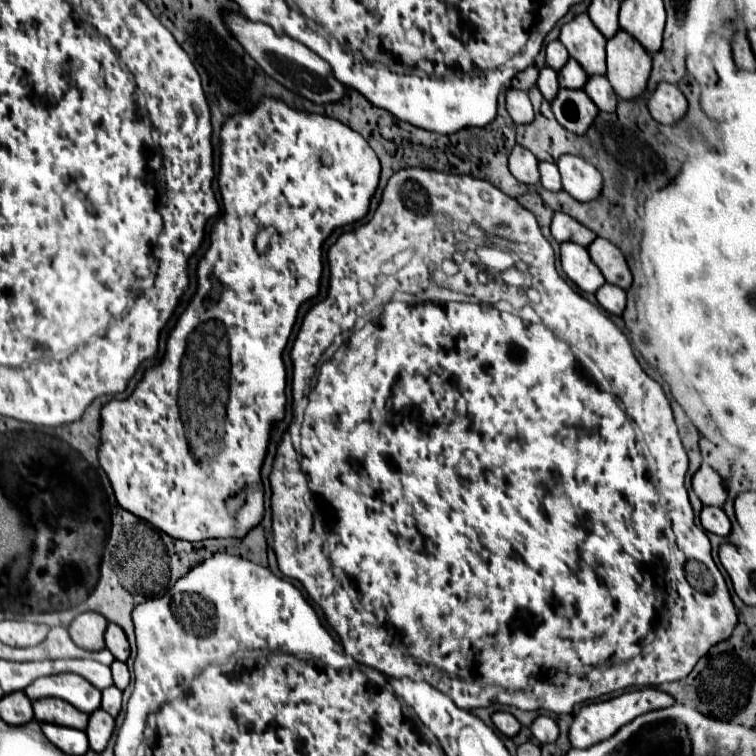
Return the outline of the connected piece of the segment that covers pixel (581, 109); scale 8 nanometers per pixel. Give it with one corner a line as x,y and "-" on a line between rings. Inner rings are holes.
561,89
551,101
551,109
559,125
577,135
585,135
599,113
597,105
581,89

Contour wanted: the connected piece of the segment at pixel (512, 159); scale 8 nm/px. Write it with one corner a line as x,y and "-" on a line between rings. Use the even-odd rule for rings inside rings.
515,145
509,155
509,171
525,185
539,185
539,161
525,147

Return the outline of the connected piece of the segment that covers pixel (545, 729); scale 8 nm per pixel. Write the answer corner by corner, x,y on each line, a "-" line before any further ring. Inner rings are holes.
537,717
531,725
531,733
539,743
555,743
559,727
551,717

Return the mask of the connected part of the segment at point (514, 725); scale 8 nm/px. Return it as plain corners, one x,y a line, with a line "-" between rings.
495,713
493,723
503,735
509,735
509,737
515,737
519,733
519,729
521,729
519,721
511,713

